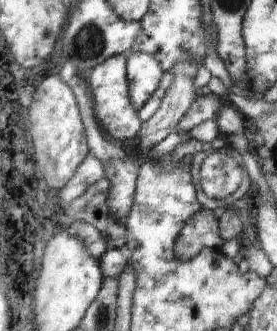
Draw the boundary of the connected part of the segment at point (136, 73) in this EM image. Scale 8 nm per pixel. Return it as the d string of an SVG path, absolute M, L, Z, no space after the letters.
M130 51L126 56L130 98L136 109L140 110L158 88L164 70L158 60L146 52Z

